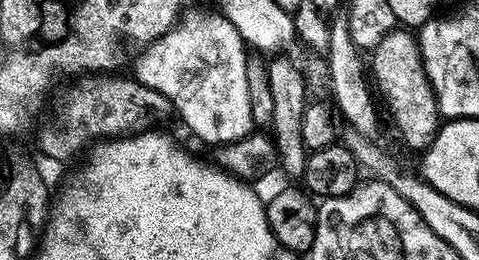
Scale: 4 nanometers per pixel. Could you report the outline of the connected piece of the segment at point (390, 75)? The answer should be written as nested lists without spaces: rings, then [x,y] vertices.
[[[397,27],[376,44],[374,56],[376,56],[377,65],[374,85],[378,93],[380,88],[380,93],[384,96],[393,119],[396,120],[396,129],[405,143],[412,149],[424,151],[439,132],[442,118],[436,102],[436,92],[432,89],[430,79],[424,70],[420,42],[413,34],[411,37],[408,33],[411,32]]]

